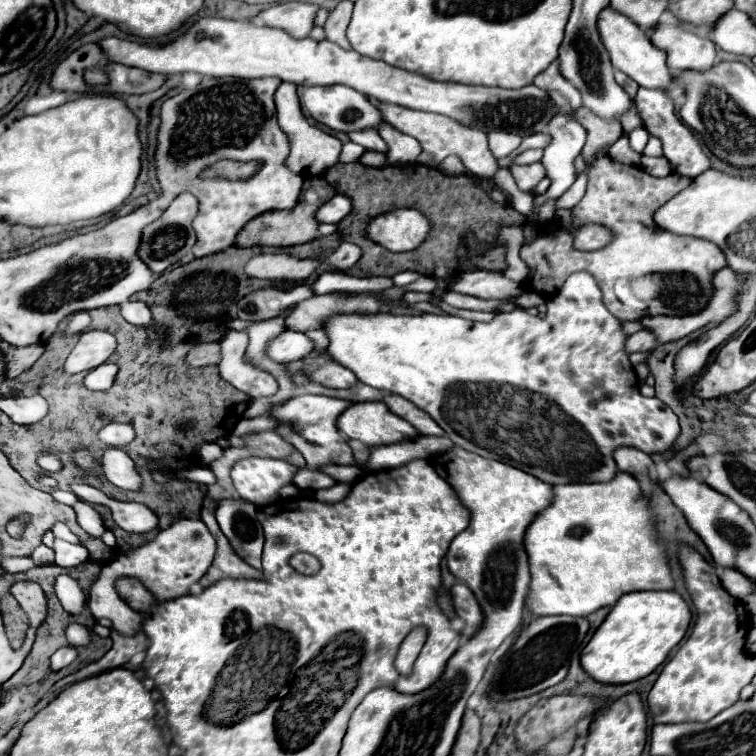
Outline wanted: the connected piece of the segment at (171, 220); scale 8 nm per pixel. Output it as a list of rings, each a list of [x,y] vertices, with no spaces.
[[[184,192],[184,194],[176,196],[174,202],[168,206],[168,210],[144,230],[140,256],[154,272],[164,272],[172,264],[180,262],[192,250],[192,246],[196,244],[196,236],[194,236],[194,228],[192,228],[192,220],[196,214],[198,214],[196,196],[190,192]]]

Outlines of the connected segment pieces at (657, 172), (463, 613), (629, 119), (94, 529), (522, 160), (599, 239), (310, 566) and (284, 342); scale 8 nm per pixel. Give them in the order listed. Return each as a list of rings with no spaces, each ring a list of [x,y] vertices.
[[[642,156],[642,168],[646,172],[652,172],[652,176],[666,176],[668,172],[672,172],[670,162],[664,156],[660,156],[660,158],[646,158],[646,156]]]
[[[456,582],[452,586],[450,594],[452,594],[456,614],[466,622],[464,628],[462,628],[462,640],[468,640],[480,628],[480,622],[482,622],[480,606],[478,606],[474,594],[470,592],[470,588],[466,584],[462,584],[462,582]]]
[[[632,106],[632,110],[630,112],[626,112],[622,118],[620,118],[620,122],[622,128],[624,128],[624,132],[626,134],[630,134],[634,128],[638,128],[638,126],[642,126],[642,122],[640,122],[640,118],[636,116],[636,108]]]
[[[78,501],[73,506],[79,525],[92,536],[102,536],[104,534],[104,524],[100,514],[96,512],[89,504]]]
[[[532,148],[532,150],[526,150],[526,152],[522,152],[522,154],[518,154],[514,160],[512,160],[512,164],[510,166],[524,166],[524,164],[534,164],[534,162],[538,162],[542,158],[542,150],[538,150],[538,148]]]
[[[588,224],[574,232],[574,246],[580,250],[596,250],[596,248],[606,246],[610,242],[610,238],[612,238],[612,234],[604,226]]]
[[[296,554],[296,556],[292,556],[292,558],[290,558],[290,566],[292,566],[296,572],[306,574],[306,576],[316,574],[316,572],[320,570],[320,562],[318,562],[314,556],[310,556],[310,554]]]
[[[284,330],[276,340],[268,346],[268,356],[278,364],[292,364],[304,360],[314,350],[314,342],[300,332]]]

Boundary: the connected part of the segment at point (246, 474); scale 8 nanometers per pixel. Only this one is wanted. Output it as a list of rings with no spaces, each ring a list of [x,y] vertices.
[[[244,458],[234,464],[234,468],[230,470],[230,476],[236,492],[244,500],[250,500],[252,504],[270,504],[272,494],[276,494],[282,486],[282,472],[298,472],[298,466],[276,458]]]

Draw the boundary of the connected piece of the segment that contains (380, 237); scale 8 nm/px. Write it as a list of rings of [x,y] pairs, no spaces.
[[[398,208],[396,212],[386,212],[370,220],[366,236],[386,250],[398,253],[418,248],[424,242],[428,230],[430,224],[422,212]]]

